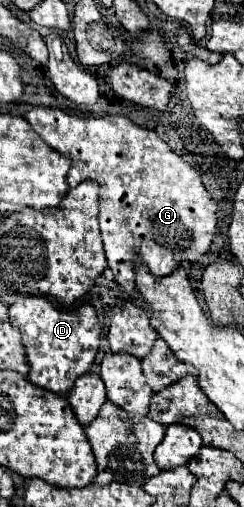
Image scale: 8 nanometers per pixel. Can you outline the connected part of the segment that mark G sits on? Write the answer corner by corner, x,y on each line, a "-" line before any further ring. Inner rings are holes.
31,108
25,118
53,150
71,156
71,170
67,174
67,182
71,188
75,188
83,180
95,180
101,186
99,224
105,254
115,282
129,298
139,298
139,292
135,288
137,262
145,264
155,278
163,278
183,262
197,264
199,258
209,250
217,228
217,204
205,190
199,172
183,162
175,152
171,152
169,146
153,130
141,128
123,115
79,118
55,108

